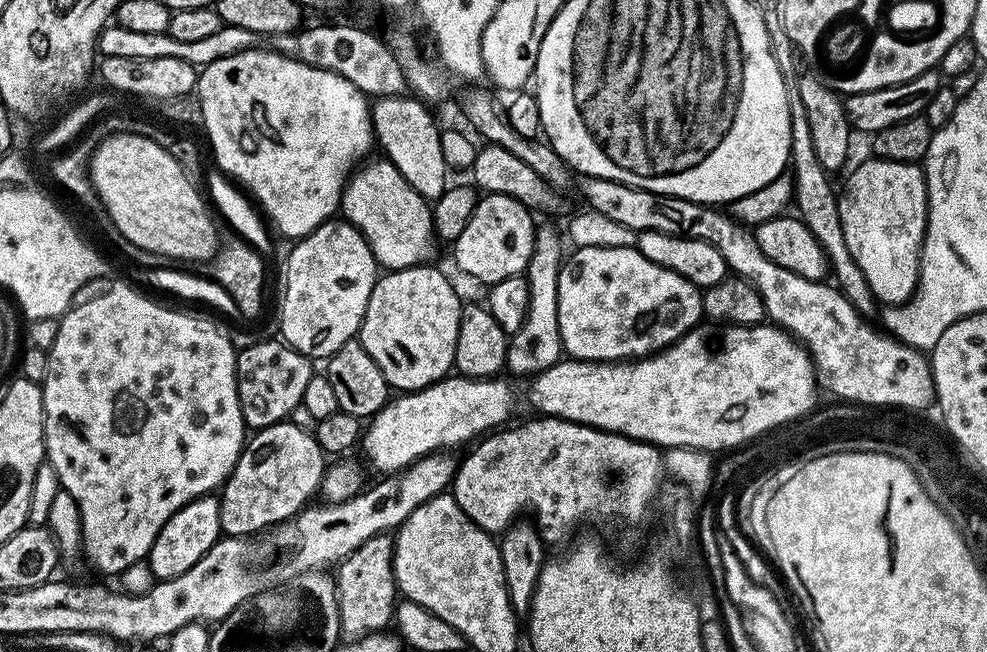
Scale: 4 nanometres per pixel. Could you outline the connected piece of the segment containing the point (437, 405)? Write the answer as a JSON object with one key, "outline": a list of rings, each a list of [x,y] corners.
{"outline":[[[452,374],[452,377],[441,378],[428,388],[421,388],[419,392],[400,394],[389,399],[388,403],[371,417],[372,424],[363,429],[362,449],[364,456],[372,460],[374,467],[380,474],[399,474],[408,465],[424,456],[431,456],[441,450],[452,450],[467,440],[475,441],[501,426],[507,425],[516,408],[516,392],[504,381],[504,378],[489,378],[487,380],[475,380],[469,376]]]}

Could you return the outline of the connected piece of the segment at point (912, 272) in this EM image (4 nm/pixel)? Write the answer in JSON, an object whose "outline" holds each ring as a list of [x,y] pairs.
{"outline":[[[867,158],[848,176],[844,189],[839,189],[840,222],[846,246],[862,270],[870,290],[881,305],[905,304],[920,280],[920,251],[928,225],[928,187],[924,169],[919,163],[890,162]]]}

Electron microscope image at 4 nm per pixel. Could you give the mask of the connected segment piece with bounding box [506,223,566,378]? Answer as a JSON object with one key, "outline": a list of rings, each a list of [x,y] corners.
{"outline":[[[541,223],[536,230],[534,250],[526,269],[528,282],[528,312],[522,326],[511,333],[508,342],[507,371],[516,376],[535,378],[539,372],[545,372],[565,355],[564,343],[558,326],[558,274],[565,259],[566,251],[560,245],[560,236],[548,224]]]}

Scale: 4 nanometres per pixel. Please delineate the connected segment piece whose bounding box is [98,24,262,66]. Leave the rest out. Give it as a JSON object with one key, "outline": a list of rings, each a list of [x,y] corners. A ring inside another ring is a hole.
{"outline":[[[224,24],[217,33],[201,38],[199,42],[178,42],[178,38],[169,36],[167,32],[138,34],[138,30],[109,26],[100,31],[98,52],[101,57],[109,56],[110,58],[182,58],[182,62],[203,66],[210,62],[218,62],[218,58],[226,58],[235,52],[255,48],[261,40],[262,37],[257,32],[242,30],[242,26],[229,24]]]}

